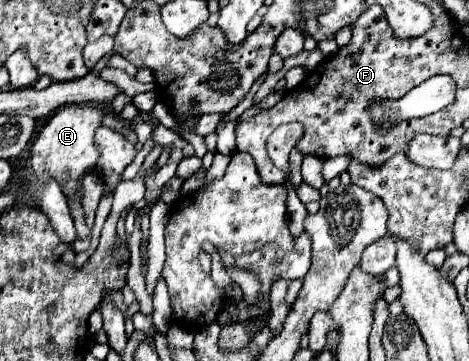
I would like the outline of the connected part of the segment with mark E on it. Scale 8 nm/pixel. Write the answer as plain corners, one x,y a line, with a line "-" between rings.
92,104
60,108
30,148
30,166
36,172
36,180
42,180
42,184
46,184
46,180
56,180
66,196
74,196
74,184
80,184
80,178
96,164
100,156
94,148
94,132
102,124
102,116
102,110

